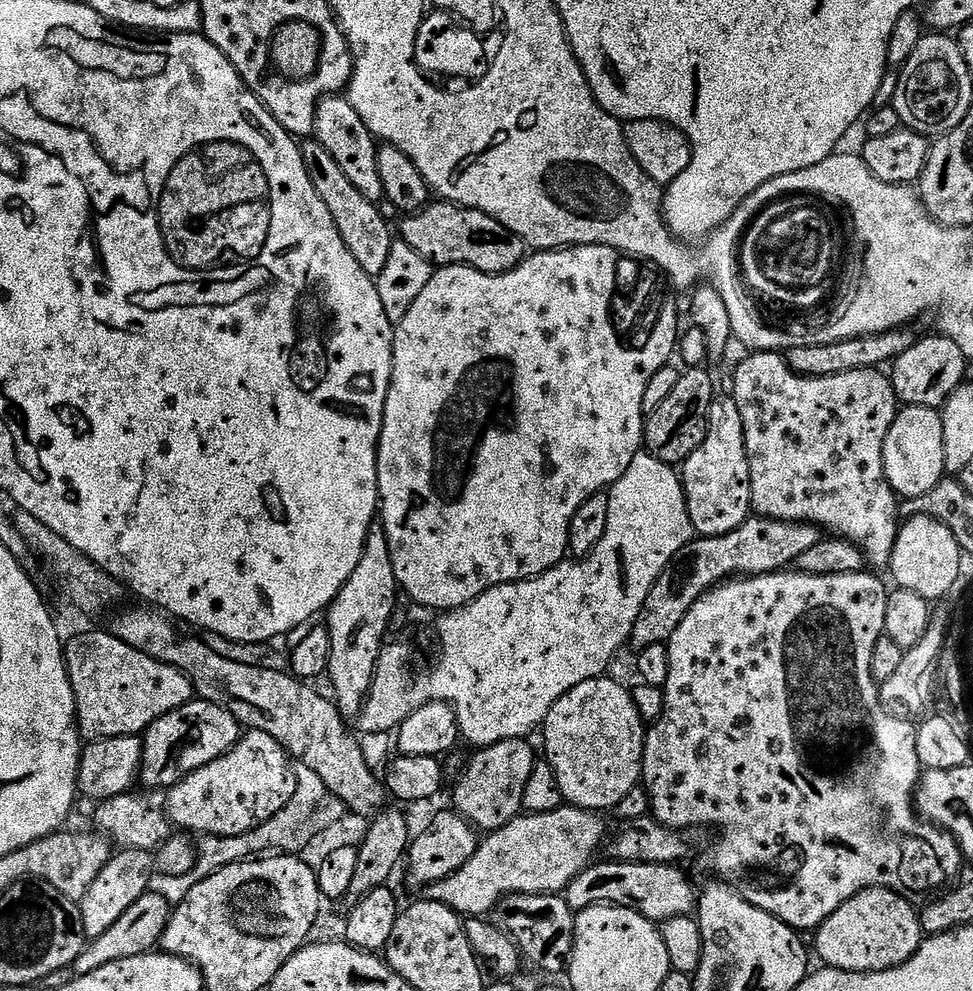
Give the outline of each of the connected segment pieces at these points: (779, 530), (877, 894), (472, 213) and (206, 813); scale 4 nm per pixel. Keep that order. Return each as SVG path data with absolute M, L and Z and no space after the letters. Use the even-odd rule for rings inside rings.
M749 518L724 536L693 539L691 544L682 549L675 563L660 575L658 582L654 582L642 614L638 614L633 637L637 641L640 639L640 642L648 642L653 638L666 642L674 630L678 630L692 603L717 582L727 581L737 574L765 576L767 572L787 569L795 565L806 550L821 546L820 532L817 525L809 522Z
M868 888L850 898L815 929L820 964L847 972L885 972L905 964L922 943L920 917L909 897L891 888Z
M432 202L423 210L405 215L401 220L404 221L400 224L399 239L414 246L414 250L418 250L418 254L425 256L433 266L465 264L467 268L501 276L503 272L514 270L526 258L526 245L518 234L506 230L506 226L473 208Z
M247 731L225 756L167 789L169 821L204 836L240 836L266 824L293 798L296 769L288 751L265 732Z

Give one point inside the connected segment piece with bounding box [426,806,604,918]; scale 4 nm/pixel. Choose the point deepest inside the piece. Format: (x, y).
(535, 854)

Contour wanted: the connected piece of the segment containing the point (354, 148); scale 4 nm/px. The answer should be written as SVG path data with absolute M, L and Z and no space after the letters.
M329 94L319 102L316 110L314 139L322 146L326 146L330 158L338 162L342 174L350 178L354 190L358 190L362 198L370 202L384 200L382 174L378 174L378 154L376 153L378 141L366 126L366 122L358 118L358 110L354 110L354 106L343 95Z

